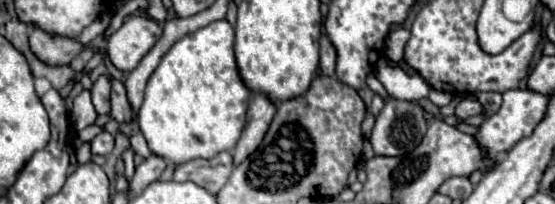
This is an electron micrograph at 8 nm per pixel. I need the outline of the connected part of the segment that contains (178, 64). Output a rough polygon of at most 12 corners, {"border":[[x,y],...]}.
{"border":[[226,19],[182,37],[138,127],[182,165],[234,149],[250,91]]}

